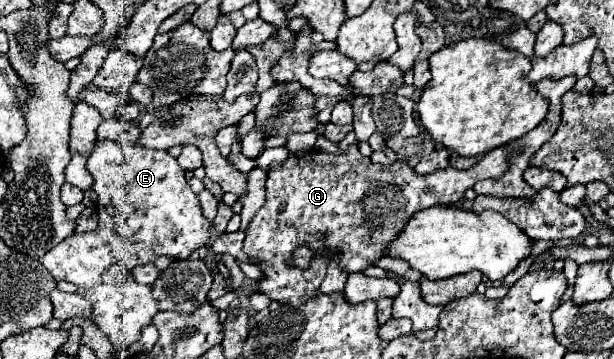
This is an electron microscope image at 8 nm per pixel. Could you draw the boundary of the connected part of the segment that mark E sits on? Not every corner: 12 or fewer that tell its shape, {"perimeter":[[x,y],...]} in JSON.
{"perimeter":[[96,141],[98,227],[40,261],[82,289],[208,245],[168,151]]}

